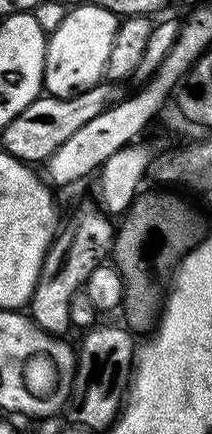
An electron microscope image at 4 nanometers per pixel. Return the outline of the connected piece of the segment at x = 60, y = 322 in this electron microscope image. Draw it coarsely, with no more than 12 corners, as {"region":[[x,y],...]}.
{"region":[[82,203],[44,258],[32,320],[57,336],[69,304],[107,257],[114,226]]}

